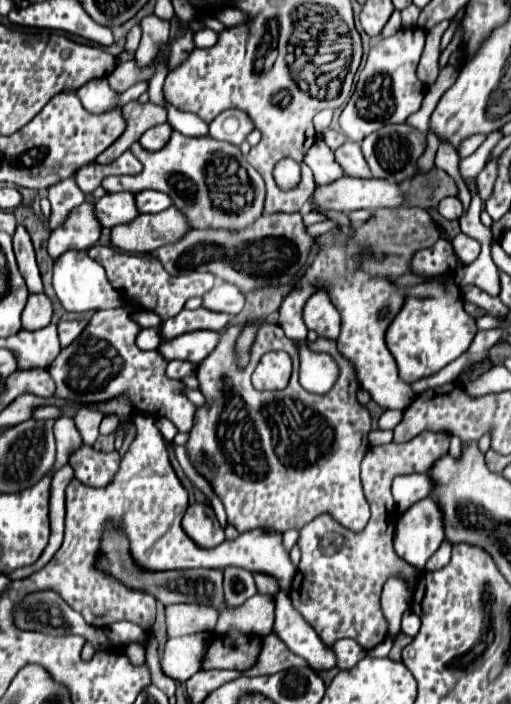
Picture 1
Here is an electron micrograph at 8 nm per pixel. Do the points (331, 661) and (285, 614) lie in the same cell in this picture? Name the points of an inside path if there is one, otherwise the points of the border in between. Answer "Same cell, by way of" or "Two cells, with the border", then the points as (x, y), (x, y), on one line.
Same cell, by way of (312, 642)

